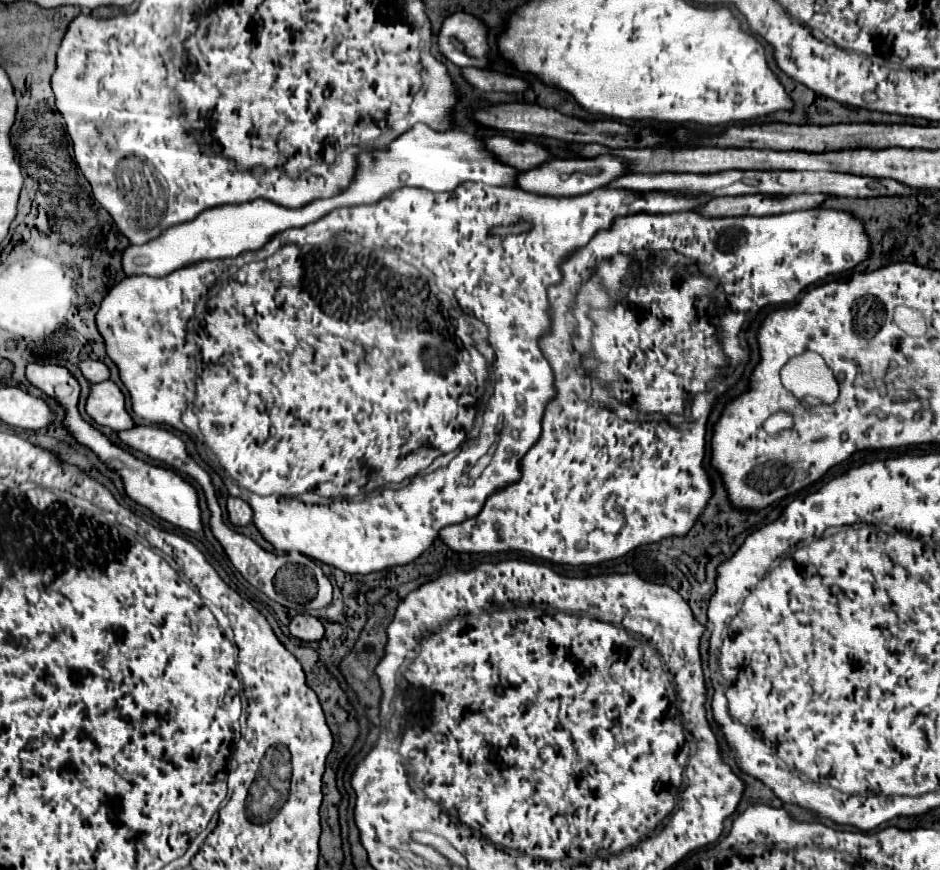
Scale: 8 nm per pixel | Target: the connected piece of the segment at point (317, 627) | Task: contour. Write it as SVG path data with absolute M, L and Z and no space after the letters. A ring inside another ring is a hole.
M299 614L291 620L289 632L291 632L291 636L295 636L303 642L319 642L323 638L325 630L323 630L323 624L315 616Z

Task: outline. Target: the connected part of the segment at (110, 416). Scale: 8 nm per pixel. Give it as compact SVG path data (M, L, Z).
M105 380L99 384L91 384L89 398L85 402L85 412L99 424L107 426L115 432L133 428L133 420L123 408L123 394L115 386L115 382Z

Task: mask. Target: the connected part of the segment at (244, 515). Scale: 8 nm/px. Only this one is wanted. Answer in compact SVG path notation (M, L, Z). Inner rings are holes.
M229 498L227 500L227 512L229 512L231 524L235 524L235 526L247 526L253 518L253 510L241 498Z

